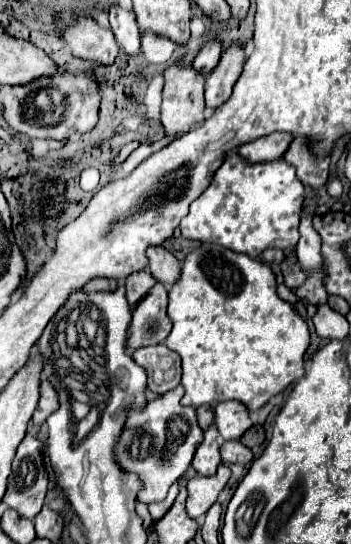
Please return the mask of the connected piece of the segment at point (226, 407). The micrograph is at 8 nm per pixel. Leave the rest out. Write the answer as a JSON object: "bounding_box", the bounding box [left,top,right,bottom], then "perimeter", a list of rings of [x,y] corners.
{"bounding_box":[215,401,253,441],"perimeter":[[[223,401],[215,407],[215,425],[225,441],[241,439],[241,435],[253,425],[251,411],[239,401]]]}

